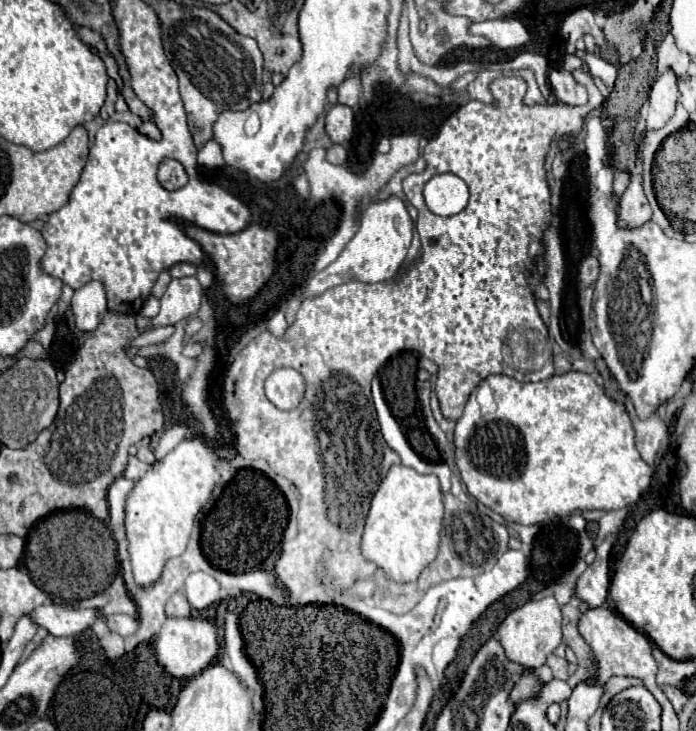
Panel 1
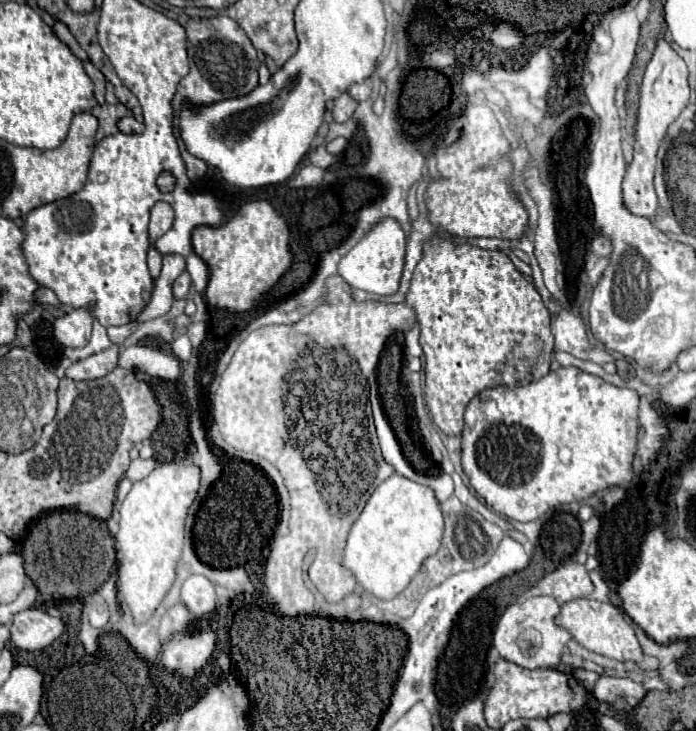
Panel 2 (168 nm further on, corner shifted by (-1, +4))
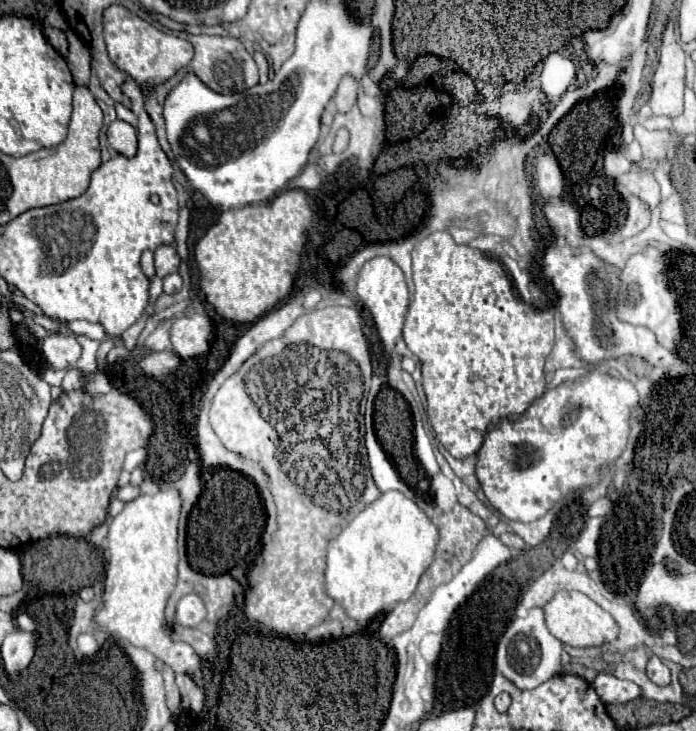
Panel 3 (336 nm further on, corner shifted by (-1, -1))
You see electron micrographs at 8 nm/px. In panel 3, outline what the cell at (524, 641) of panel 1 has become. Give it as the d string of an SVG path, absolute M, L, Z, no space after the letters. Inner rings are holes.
M533 608L529 610L527 618L513 620L499 638L495 650L495 668L521 690L529 690L553 678L555 674L561 674L561 650L563 642L557 640L545 626L543 608Z

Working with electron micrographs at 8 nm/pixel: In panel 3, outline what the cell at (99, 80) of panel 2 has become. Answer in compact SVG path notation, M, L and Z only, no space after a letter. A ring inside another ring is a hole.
M67 30L67 36L69 36L67 64L71 68L73 80L77 86L89 86L89 78L91 78L89 48L85 48L85 44L81 44L81 38L77 38L71 30Z

